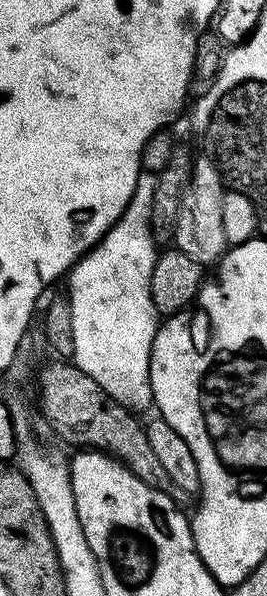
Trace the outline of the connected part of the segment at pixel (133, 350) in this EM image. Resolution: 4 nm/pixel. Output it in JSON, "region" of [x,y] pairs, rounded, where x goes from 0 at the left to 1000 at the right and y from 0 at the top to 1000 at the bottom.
{"region":[[[524,289],[498,334],[487,336],[453,367],[438,371],[255,458],[251,503],[262,508],[262,535],[273,557],[270,609],[333,629],[393,663],[438,673],[494,693],[569,688],[577,666],[566,646],[566,592],[596,547],[596,527],[569,502],[569,461],[596,426],[588,404],[562,383],[573,327],[588,294]]]}

